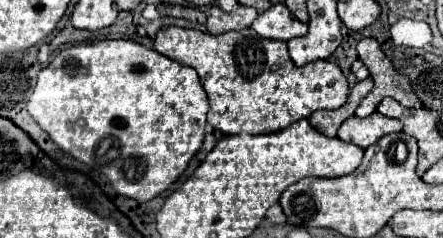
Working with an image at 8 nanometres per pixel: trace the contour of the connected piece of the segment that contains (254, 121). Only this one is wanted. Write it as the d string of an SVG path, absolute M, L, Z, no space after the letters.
M169 26L157 32L155 50L183 66L191 66L197 70L201 84L209 96L209 114L207 122L223 132L223 134L271 134L287 128L291 122L301 118L309 118L315 110L335 110L341 108L349 96L349 84L343 76L341 68L329 60L317 60L313 64L297 68L287 52L285 42L259 38L251 28L241 32L225 32L225 34L205 34L199 30L185 30L177 26Z

